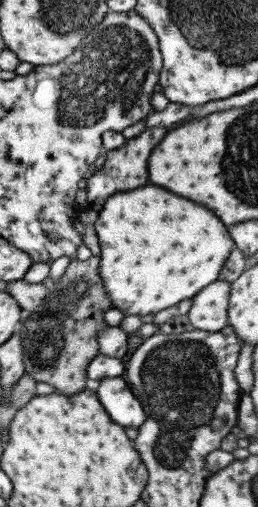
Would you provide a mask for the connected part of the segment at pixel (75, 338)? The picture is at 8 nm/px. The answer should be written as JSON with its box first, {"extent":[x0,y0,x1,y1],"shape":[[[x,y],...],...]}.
{"extent":[16,257,113,395],"shape":[[[98,257],[69,261],[57,282],[48,287],[45,310],[42,313],[30,312],[16,329],[20,334],[25,373],[62,395],[74,395],[84,389],[87,365],[99,353],[97,339],[107,327],[102,315],[113,308],[113,303],[104,293],[98,266]]]}

